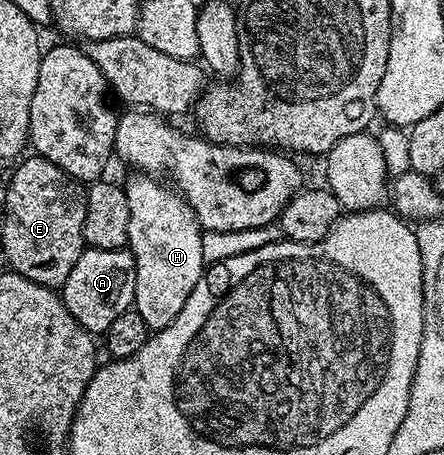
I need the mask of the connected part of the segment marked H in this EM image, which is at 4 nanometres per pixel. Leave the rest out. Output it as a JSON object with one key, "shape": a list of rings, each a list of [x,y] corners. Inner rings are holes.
{"shape":[[[143,173],[133,174],[133,179],[126,183],[124,192],[130,205],[130,233],[127,250],[136,258],[136,302],[134,309],[146,321],[149,332],[161,331],[182,313],[186,297],[198,285],[205,273],[206,262],[202,255],[202,228],[194,213],[184,202],[184,196],[171,186],[163,187],[159,178]]]}

